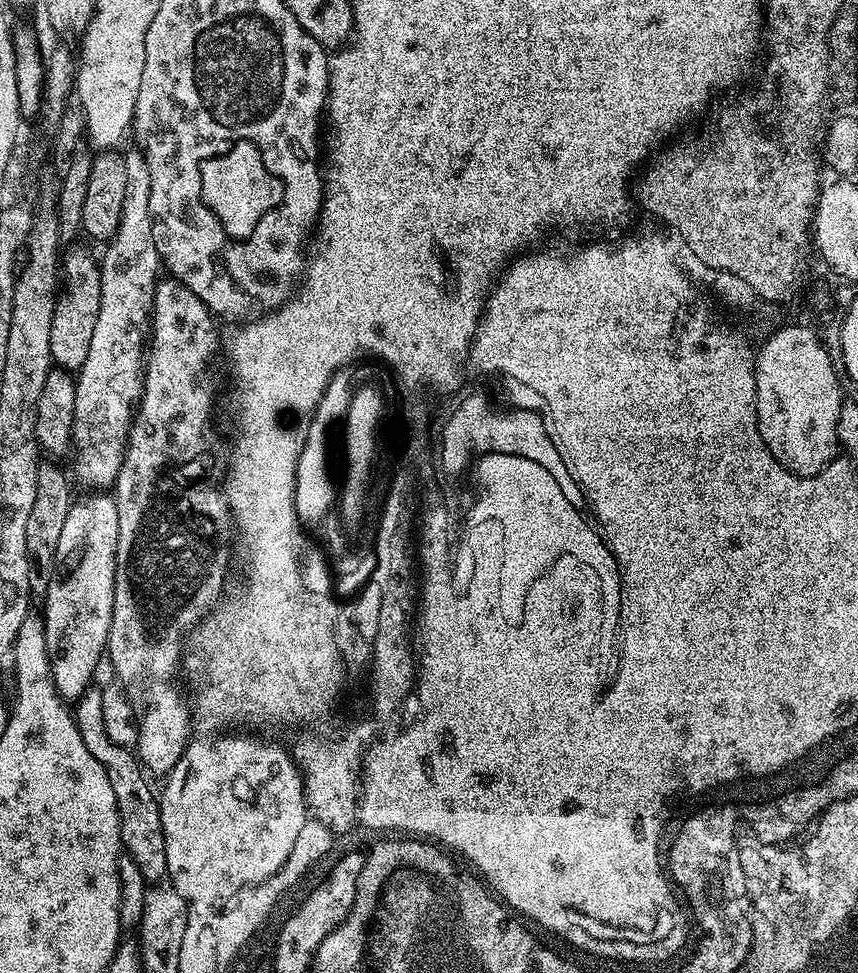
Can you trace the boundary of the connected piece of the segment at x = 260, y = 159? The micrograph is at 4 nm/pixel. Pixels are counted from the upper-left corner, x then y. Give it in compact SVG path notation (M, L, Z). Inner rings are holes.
M240 146L216 160L206 160L198 182L204 182L206 200L224 216L224 222L234 234L248 234L264 208L274 204L280 196L280 184L286 176L270 170L270 150L260 146Z

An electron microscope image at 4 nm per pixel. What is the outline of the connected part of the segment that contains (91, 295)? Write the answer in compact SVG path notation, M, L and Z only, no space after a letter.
M72 246L63 253L62 256L62 291L58 296L58 303L54 310L54 318L50 326L50 354L52 355L52 363L57 368L63 368L65 372L73 374L79 373L80 367L86 362L86 354L90 354L90 337L94 335L94 322L98 322L98 306L102 306L102 278L100 277L100 267L97 259L93 259L91 254L84 248L79 246Z

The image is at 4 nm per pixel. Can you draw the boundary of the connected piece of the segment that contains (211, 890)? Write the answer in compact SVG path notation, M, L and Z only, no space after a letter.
M220 734L217 740L196 740L189 743L188 748L182 754L182 758L172 768L166 777L168 785L164 793L159 793L160 813L162 814L162 830L166 838L166 866L170 870L170 878L174 890L182 894L189 905L196 910L220 910L231 905L236 897L247 886L255 886L264 883L274 875L277 868L288 861L290 850L294 850L294 842L298 833L302 830L309 817L308 801L304 791L304 778L297 761L292 760L276 744L267 744L264 740L243 740L240 736L228 736L232 734Z

